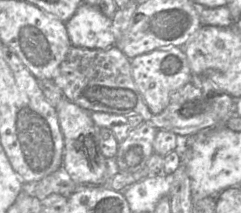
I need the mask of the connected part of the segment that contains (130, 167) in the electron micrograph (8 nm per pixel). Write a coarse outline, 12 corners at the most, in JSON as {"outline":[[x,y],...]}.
{"outline":[[147,122],[130,129],[115,156],[119,172],[146,167],[158,129]]}

